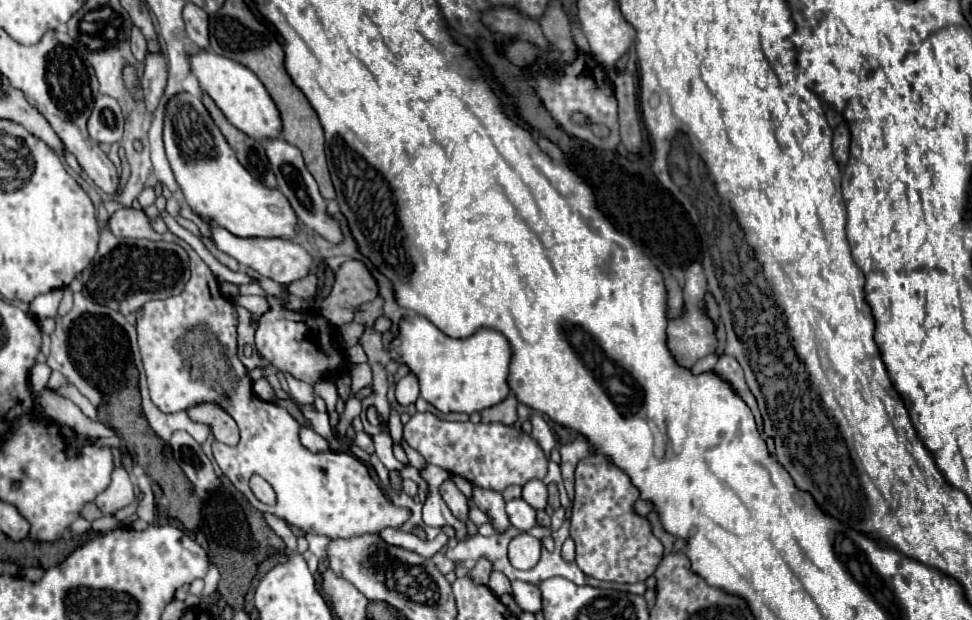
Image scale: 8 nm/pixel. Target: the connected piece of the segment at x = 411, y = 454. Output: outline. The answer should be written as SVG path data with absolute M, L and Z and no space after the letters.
M401 441L401 447L405 449L405 453L407 453L407 457L409 457L409 463L411 463L413 467L417 467L417 469L423 469L423 467L425 467L425 459L423 459L415 449L411 449L405 441Z

